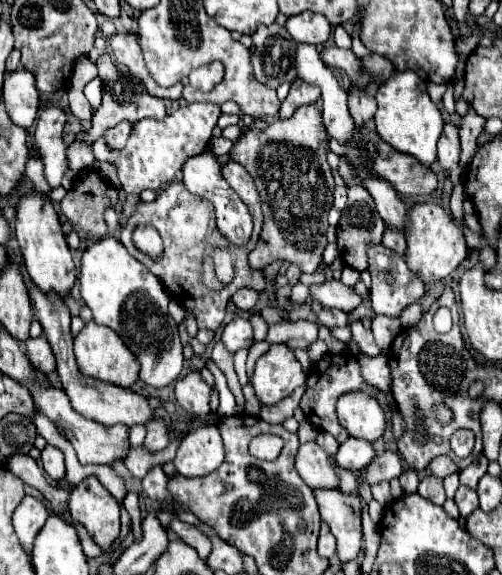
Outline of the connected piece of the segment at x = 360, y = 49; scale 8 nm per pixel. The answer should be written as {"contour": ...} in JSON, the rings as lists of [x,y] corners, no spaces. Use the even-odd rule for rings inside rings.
{"contour":[[[356,24],[356,28],[354,28],[354,40],[352,40],[352,52],[358,56],[358,58],[364,58],[364,56],[368,56],[368,54],[372,54],[362,42],[360,42],[360,38],[358,38],[358,32],[360,32],[360,26]]]}

